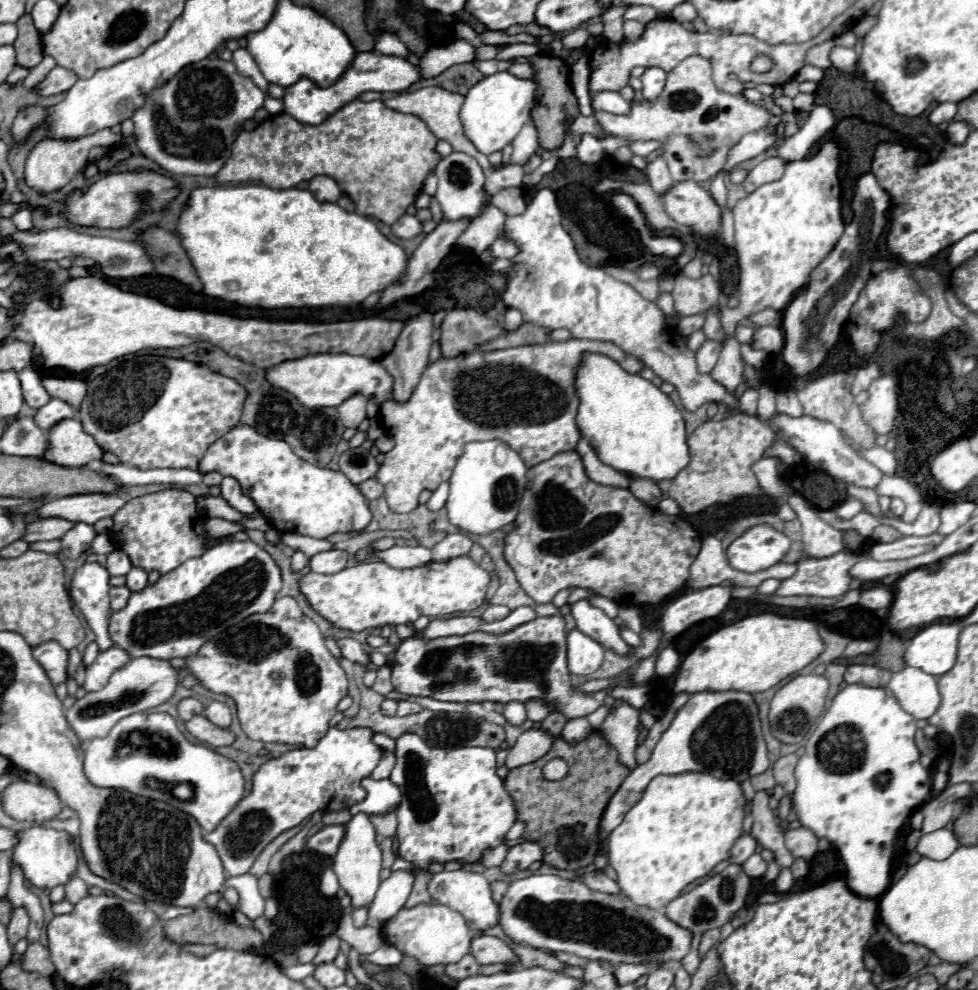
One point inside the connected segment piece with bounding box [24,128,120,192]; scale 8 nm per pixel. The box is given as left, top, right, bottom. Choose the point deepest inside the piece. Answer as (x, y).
(52, 163)

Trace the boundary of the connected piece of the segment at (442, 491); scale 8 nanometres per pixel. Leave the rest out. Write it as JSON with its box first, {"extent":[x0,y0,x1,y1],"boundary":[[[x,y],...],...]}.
{"extent":[426,482,448,510],"boundary":[[[442,482],[442,484],[438,486],[438,490],[432,494],[432,498],[428,500],[426,506],[428,506],[430,510],[440,510],[440,508],[444,508],[446,498],[448,498],[448,482]]]}

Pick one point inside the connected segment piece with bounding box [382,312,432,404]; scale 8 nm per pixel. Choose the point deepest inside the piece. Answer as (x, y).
(408, 360)

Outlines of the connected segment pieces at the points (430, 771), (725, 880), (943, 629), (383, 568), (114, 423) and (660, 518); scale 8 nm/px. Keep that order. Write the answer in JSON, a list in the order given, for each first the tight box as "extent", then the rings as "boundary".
[{"extent":[392,734,516,868],"boundary":[[[406,734],[406,736],[400,736],[396,740],[396,766],[392,770],[392,782],[400,788],[402,792],[402,802],[396,806],[396,816],[398,816],[398,832],[396,832],[396,838],[398,838],[398,856],[416,864],[416,868],[424,868],[428,866],[430,862],[440,862],[440,864],[446,864],[450,860],[456,860],[460,864],[468,864],[468,862],[478,862],[480,856],[482,856],[482,850],[488,848],[488,846],[498,846],[504,842],[504,834],[510,830],[510,826],[516,822],[516,808],[514,808],[514,802],[512,798],[508,796],[506,788],[504,788],[504,780],[498,778],[496,774],[496,754],[494,750],[490,748],[468,748],[468,746],[462,746],[462,748],[432,748],[428,746],[420,736],[414,736],[414,734]]]},{"extent":[666,864,750,934],"boundary":[[[730,864],[720,874],[700,882],[692,890],[688,890],[688,892],[680,894],[676,900],[672,900],[666,906],[666,916],[670,920],[674,920],[678,926],[688,928],[692,934],[704,934],[706,930],[724,926],[730,920],[730,916],[744,906],[748,890],[750,890],[750,878],[746,876],[746,872],[742,872],[740,866]]]},{"extent":[904,622,960,676],"boundary":[[[958,622],[926,626],[910,640],[904,662],[932,676],[946,674],[956,662],[960,630]]]},{"extent":[298,556,490,632],"boundary":[[[458,556],[448,562],[428,562],[418,568],[410,570],[398,570],[388,566],[382,560],[366,560],[362,564],[356,564],[352,568],[344,568],[342,572],[336,574],[316,574],[308,572],[300,576],[298,588],[306,596],[308,604],[330,624],[350,630],[350,632],[362,632],[362,630],[372,630],[372,628],[382,628],[382,626],[400,626],[400,624],[412,624],[420,616],[446,616],[454,612],[472,612],[484,604],[486,588],[490,582],[490,574],[482,570],[476,562],[472,562],[468,556]]]},{"extent":[80,356,246,470],"boundary":[[[136,356],[88,384],[80,422],[102,450],[138,468],[196,470],[208,446],[240,424],[246,390],[206,364],[168,356]]]},{"extent":[504,450,702,606],"boundary":[[[574,450],[560,452],[536,464],[528,470],[526,478],[528,484],[520,500],[514,530],[504,538],[504,558],[512,566],[522,590],[536,604],[550,604],[554,594],[566,588],[586,588],[598,596],[620,602],[620,606],[662,604],[682,592],[702,544],[698,532],[686,520],[646,506],[634,498],[630,490],[586,482],[590,478],[584,472],[582,458]]]}]

